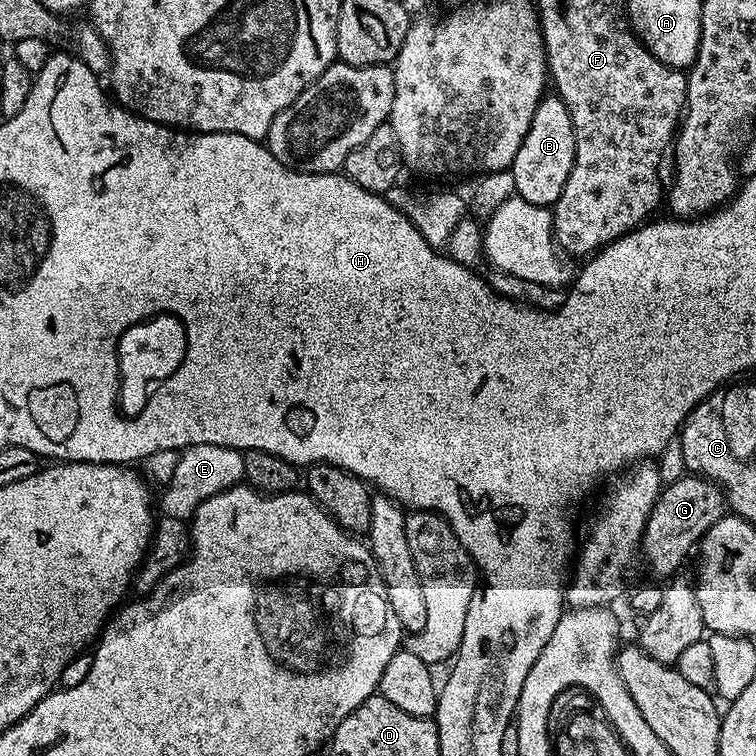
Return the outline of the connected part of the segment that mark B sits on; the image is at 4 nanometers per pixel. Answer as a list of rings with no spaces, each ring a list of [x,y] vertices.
[[[545,95],[534,110],[526,138],[522,138],[522,146],[518,146],[518,154],[510,169],[514,176],[515,195],[534,206],[555,206],[573,166],[574,122],[559,96]]]

